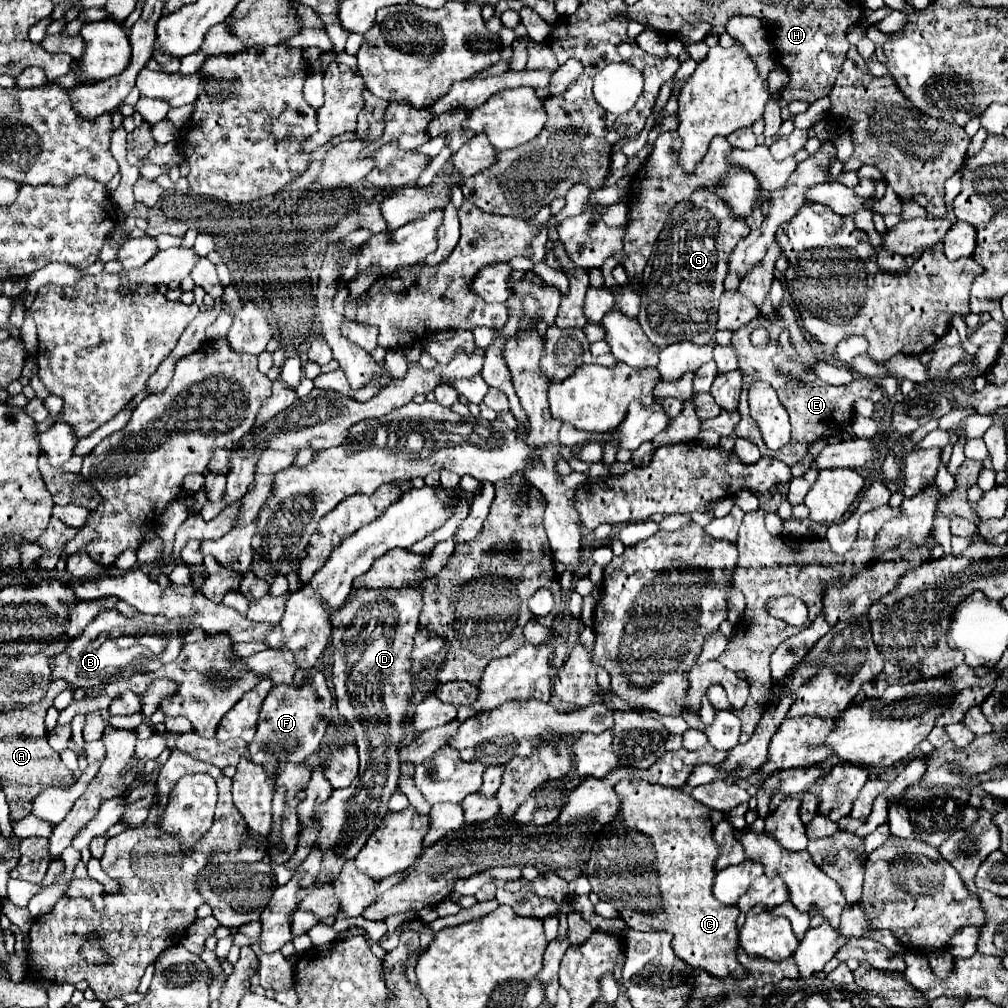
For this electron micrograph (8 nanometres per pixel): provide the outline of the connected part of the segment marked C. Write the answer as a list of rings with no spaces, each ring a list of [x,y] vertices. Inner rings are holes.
[[[621,781],[615,785],[619,795],[621,825],[605,825],[591,847],[587,877],[601,901],[611,903],[627,927],[637,931],[667,931],[673,935],[671,947],[687,965],[701,967],[709,975],[725,979],[745,979],[747,973],[737,961],[737,915],[735,905],[725,905],[713,897],[715,859],[719,847],[711,837],[711,809],[675,787],[661,787],[647,781]]]

